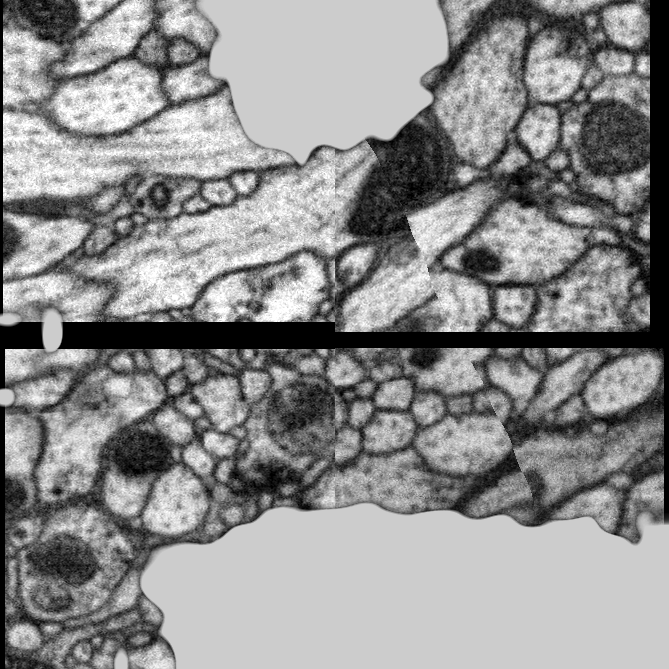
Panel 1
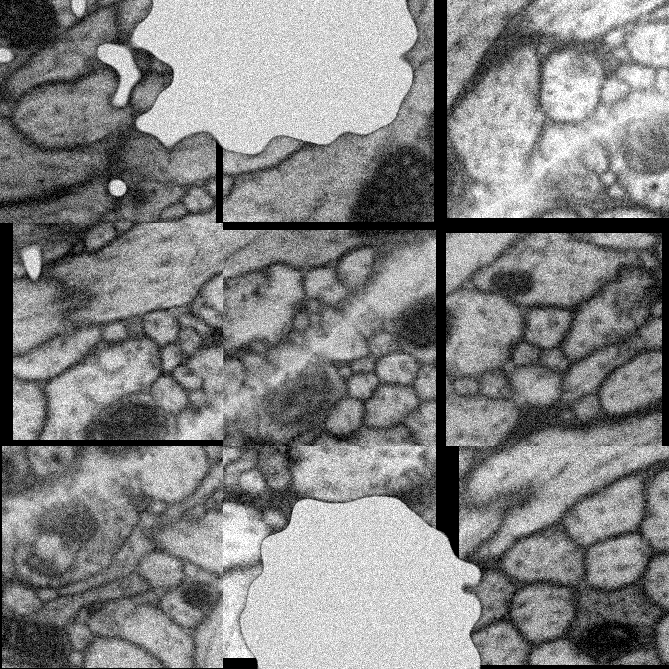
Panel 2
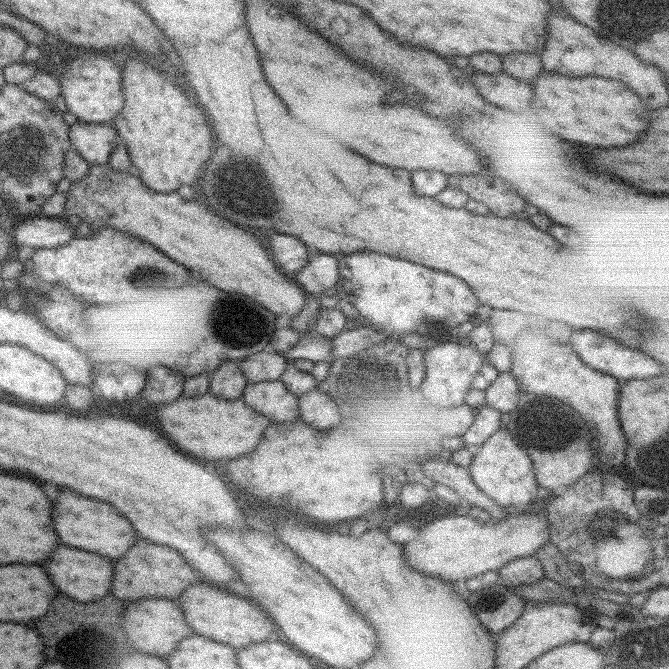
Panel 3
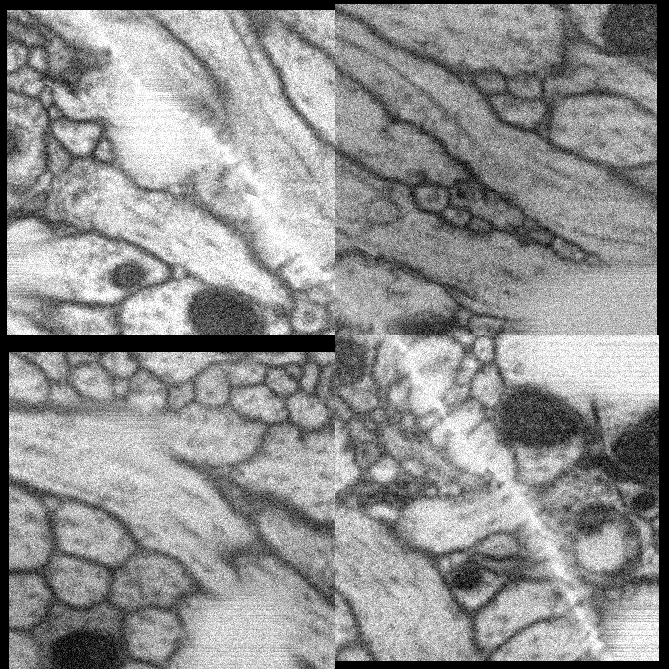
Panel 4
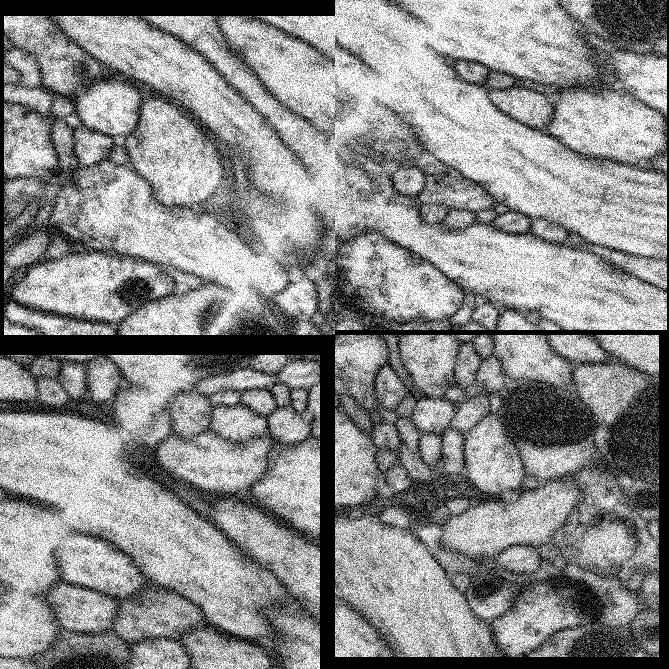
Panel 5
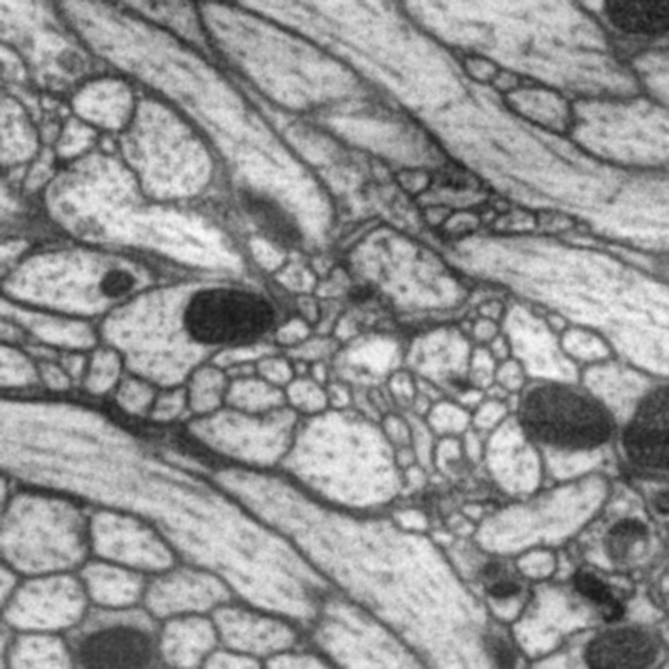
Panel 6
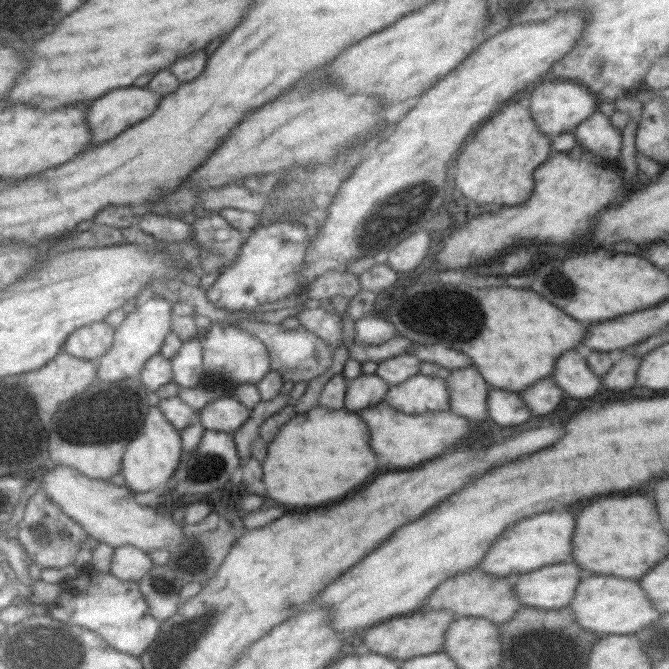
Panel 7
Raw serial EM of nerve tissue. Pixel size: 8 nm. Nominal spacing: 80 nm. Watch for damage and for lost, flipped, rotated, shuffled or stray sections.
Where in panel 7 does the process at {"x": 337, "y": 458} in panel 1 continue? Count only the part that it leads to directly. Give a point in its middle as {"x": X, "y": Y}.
{"x": 366, "y": 391}

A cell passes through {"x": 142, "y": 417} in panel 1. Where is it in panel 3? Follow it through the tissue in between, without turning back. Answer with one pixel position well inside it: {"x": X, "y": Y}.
{"x": 539, "y": 366}

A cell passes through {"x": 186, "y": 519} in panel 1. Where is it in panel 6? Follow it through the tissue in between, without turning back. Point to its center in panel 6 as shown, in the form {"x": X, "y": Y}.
{"x": 512, "y": 461}

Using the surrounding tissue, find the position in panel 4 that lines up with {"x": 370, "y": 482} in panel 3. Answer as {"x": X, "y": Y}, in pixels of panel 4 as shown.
{"x": 341, "y": 461}

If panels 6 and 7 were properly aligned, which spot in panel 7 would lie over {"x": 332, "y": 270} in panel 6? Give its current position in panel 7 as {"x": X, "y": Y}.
{"x": 336, "y": 270}

